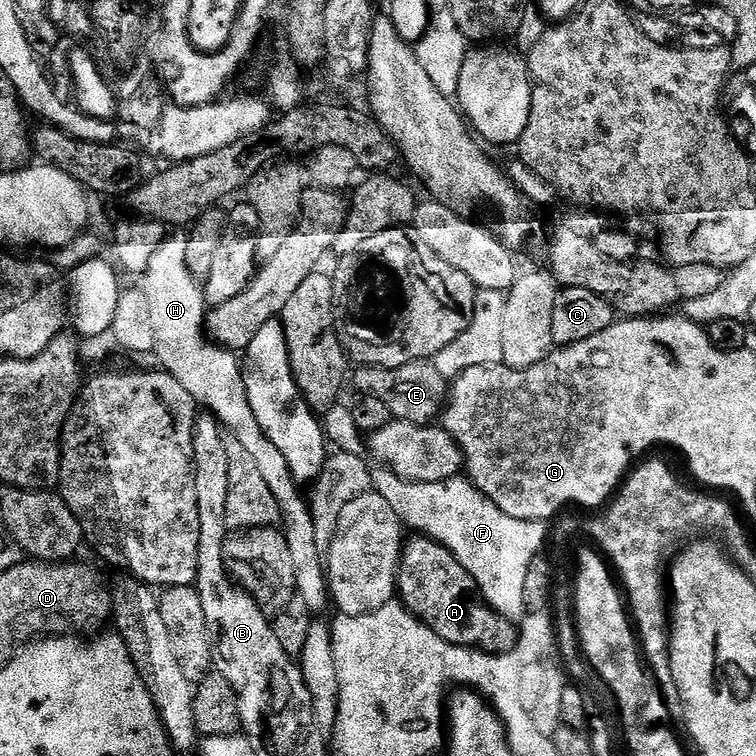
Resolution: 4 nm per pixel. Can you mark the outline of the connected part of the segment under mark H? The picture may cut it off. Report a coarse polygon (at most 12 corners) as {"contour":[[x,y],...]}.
{"contour":[[186,239],[154,250],[142,291],[157,365],[254,458],[294,561],[330,608],[309,501],[250,410],[237,353],[206,335]]}

